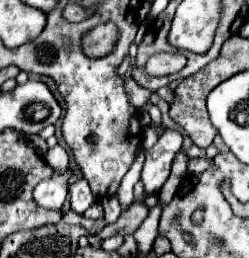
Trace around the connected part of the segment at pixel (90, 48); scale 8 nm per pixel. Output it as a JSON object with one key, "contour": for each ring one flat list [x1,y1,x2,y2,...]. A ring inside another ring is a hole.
{"contour":[[102,23,102,25,92,27,88,33,84,33,82,49,86,57,106,57,116,47,118,37,120,35,114,23],[88,37,90,37,90,43,88,43]]}

